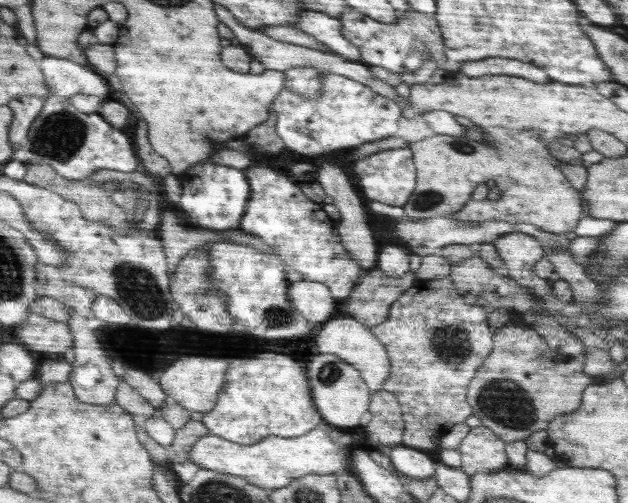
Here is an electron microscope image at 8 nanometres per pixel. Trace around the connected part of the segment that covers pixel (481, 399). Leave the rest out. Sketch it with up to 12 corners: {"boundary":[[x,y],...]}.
{"boundary":[[495,331],[466,401],[509,444],[582,404],[579,357]]}

